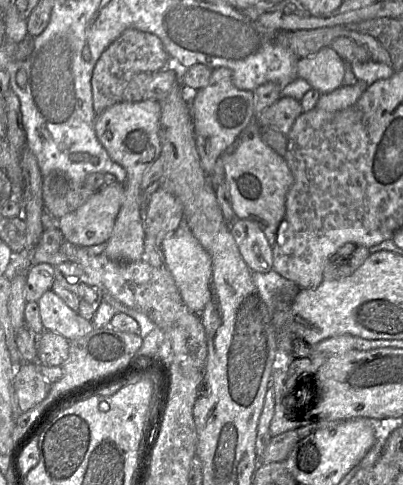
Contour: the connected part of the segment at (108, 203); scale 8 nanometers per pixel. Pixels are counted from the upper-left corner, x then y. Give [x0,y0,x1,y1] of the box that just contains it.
[57,182,123,248]

